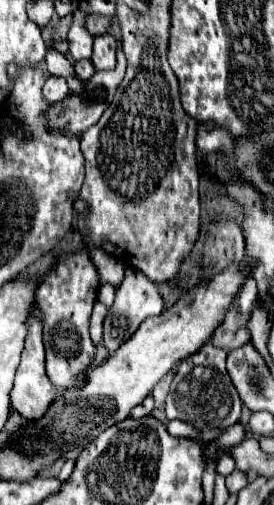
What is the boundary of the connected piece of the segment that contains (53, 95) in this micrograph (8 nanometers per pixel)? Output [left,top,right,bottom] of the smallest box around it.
[43,76,69,104]

